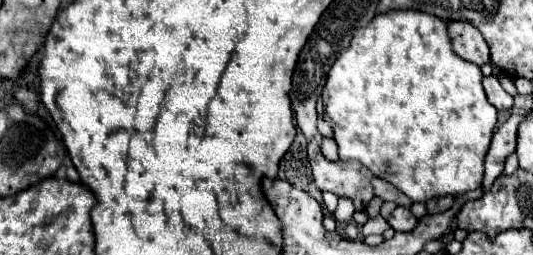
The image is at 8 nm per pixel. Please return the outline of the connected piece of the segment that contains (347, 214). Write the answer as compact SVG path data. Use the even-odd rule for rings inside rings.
M339 199L339 205L337 205L337 209L335 209L335 219L337 221L341 221L341 223L345 223L345 221L351 221L351 217L353 217L353 211L355 211L355 207L353 207L353 203L351 203L351 199Z

